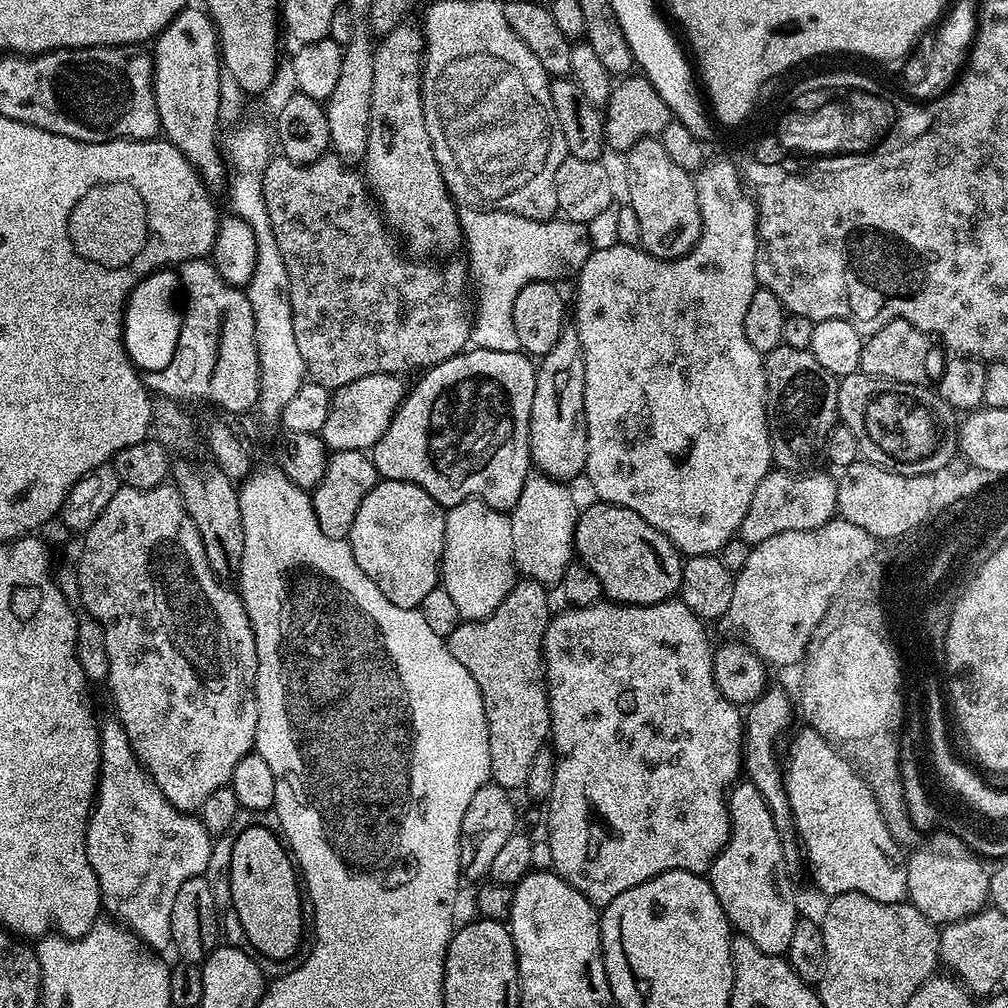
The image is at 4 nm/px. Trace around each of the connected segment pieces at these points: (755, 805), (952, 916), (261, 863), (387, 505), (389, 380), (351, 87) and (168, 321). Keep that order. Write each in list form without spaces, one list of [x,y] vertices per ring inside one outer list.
[[[744,778],[733,784],[727,798],[732,833],[708,869],[706,879],[714,894],[718,894],[718,902],[722,902],[729,924],[739,935],[750,938],[750,942],[766,954],[784,956],[798,919],[796,892],[792,889],[788,864],[784,861],[784,842],[774,826],[766,798],[762,798],[758,786],[754,786],[751,780]]]
[[[935,831],[924,848],[920,848],[907,857],[906,886],[907,899],[931,924],[943,926],[953,924],[962,918],[981,911],[989,903],[989,869],[979,864],[975,855],[967,854],[965,841],[955,833]]]
[[[252,824],[238,832],[232,844],[232,865],[228,868],[228,884],[232,887],[230,908],[238,912],[253,953],[266,959],[291,961],[304,936],[304,920],[306,924],[305,909],[303,912],[299,904],[302,896],[296,893],[298,872],[293,857],[285,841],[260,824]]]
[[[381,479],[362,498],[362,506],[358,506],[358,514],[354,514],[354,526],[348,535],[348,543],[352,545],[352,553],[358,566],[394,602],[394,606],[403,608],[420,608],[426,594],[434,590],[442,580],[440,561],[444,558],[444,535],[446,534],[446,512],[426,490],[417,484],[405,480]]]
[[[394,372],[366,374],[345,388],[335,389],[332,405],[322,429],[322,439],[332,452],[354,450],[364,452],[376,447],[376,443],[386,434],[394,414],[406,395],[405,377]]]
[[[357,18],[348,44],[343,45],[342,74],[338,74],[338,83],[334,94],[326,102],[328,121],[330,122],[331,151],[345,164],[356,166],[368,155],[370,138],[370,102],[374,90],[374,36],[369,25]]]
[[[163,268],[141,279],[128,296],[124,311],[124,348],[139,371],[160,372],[178,354],[179,340],[183,335],[183,311],[178,303],[179,294],[179,275]]]

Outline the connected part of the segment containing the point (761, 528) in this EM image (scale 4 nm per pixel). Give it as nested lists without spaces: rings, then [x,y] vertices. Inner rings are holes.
[[[773,470],[758,482],[754,498],[750,498],[750,510],[740,523],[739,539],[749,546],[774,538],[782,530],[814,530],[837,515],[836,480],[824,472],[809,471],[807,474]]]

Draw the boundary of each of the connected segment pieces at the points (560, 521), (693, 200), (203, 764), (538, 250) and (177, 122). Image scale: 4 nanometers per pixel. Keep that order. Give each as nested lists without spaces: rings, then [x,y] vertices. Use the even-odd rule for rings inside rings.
[[[543,474],[529,475],[522,486],[522,494],[518,494],[518,502],[510,510],[512,522],[512,537],[514,538],[514,562],[517,573],[529,580],[537,580],[545,586],[559,585],[564,579],[564,571],[574,560],[574,545],[576,543],[576,517],[578,507],[567,483]]]
[[[647,136],[638,141],[626,154],[628,160],[627,207],[638,214],[638,227],[642,229],[639,247],[654,258],[677,260],[685,256],[698,242],[704,231],[698,210],[696,181],[678,162],[666,154],[659,138]]]
[[[163,482],[152,489],[134,489],[122,486],[114,498],[106,505],[106,510],[98,514],[95,522],[83,533],[84,549],[80,552],[80,564],[75,565],[76,577],[80,583],[78,600],[96,619],[95,623],[104,631],[104,641],[108,647],[108,674],[106,685],[116,707],[115,719],[126,730],[134,754],[143,764],[150,778],[162,790],[164,797],[179,812],[199,813],[200,808],[214,794],[214,790],[227,788],[232,783],[234,766],[242,762],[247,752],[253,751],[258,726],[258,702],[256,701],[256,643],[252,633],[252,623],[244,609],[244,601],[239,591],[227,588],[212,571],[202,546],[202,538],[190,518],[179,490],[171,483]]]
[[[461,205],[457,212],[465,247],[468,246],[466,260],[469,265],[469,275],[473,285],[478,285],[478,298],[474,304],[473,325],[470,342],[473,347],[501,351],[503,353],[517,352],[521,349],[518,334],[514,329],[513,306],[522,287],[532,281],[553,281],[566,267],[572,266],[578,270],[585,264],[586,258],[594,250],[589,242],[587,224],[553,218],[547,221],[522,218],[521,215],[504,211],[490,211],[488,209]]]
[[[189,6],[183,8],[173,20],[170,21],[163,30],[160,31],[159,36],[155,37],[154,45],[156,44],[156,49],[151,49],[150,55],[152,57],[152,93],[156,99],[156,113],[160,115],[160,127],[162,129],[163,135],[168,139],[169,142],[175,146],[178,150],[182,150],[182,154],[191,163],[192,167],[197,169],[201,176],[204,177],[205,184],[209,186],[215,186],[216,183],[223,181],[226,176],[226,160],[222,155],[222,144],[218,139],[216,140],[216,127],[221,127],[222,121],[219,114],[219,82],[220,74],[222,71],[222,57],[220,55],[220,45],[218,43],[218,33],[216,30],[216,25],[213,24],[211,15],[207,11],[204,12],[200,8],[195,8],[195,6]]]

